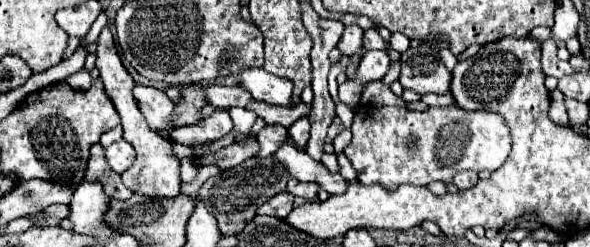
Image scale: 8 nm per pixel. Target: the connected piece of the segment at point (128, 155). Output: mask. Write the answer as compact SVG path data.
M117 140L113 142L109 148L105 148L105 156L107 156L107 162L109 166L115 170L115 172L123 172L131 166L131 162L135 160L135 150L133 146L127 142L127 140Z

